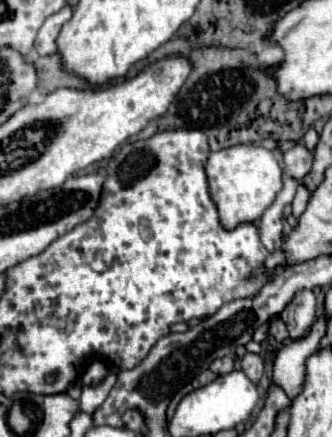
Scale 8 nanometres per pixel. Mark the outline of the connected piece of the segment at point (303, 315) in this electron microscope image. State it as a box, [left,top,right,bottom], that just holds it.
[281,290,315,340]

